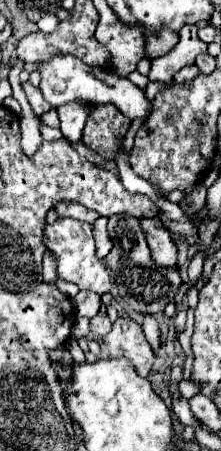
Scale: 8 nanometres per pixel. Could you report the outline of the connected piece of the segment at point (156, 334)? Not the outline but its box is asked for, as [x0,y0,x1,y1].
[142,315,160,349]

